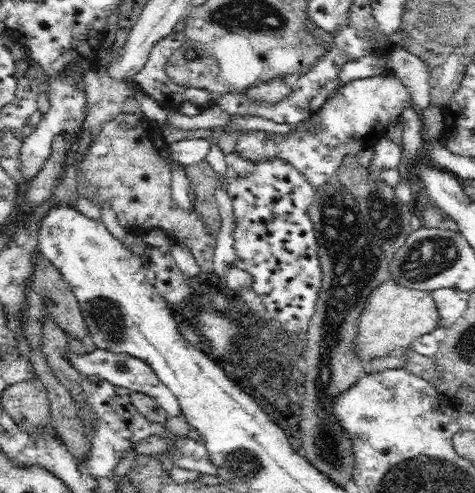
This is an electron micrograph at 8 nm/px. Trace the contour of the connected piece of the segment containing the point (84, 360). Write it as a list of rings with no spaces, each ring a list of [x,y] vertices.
[[[68,346],[65,348],[65,356],[67,356],[69,361],[71,361],[71,365],[73,365],[73,367],[78,371],[81,371],[85,376],[96,375],[101,379],[108,380],[111,384],[129,388],[130,391],[148,394],[149,396],[152,396],[157,403],[159,403],[161,408],[166,410],[168,415],[177,416],[182,412],[179,401],[167,386],[159,380],[155,371],[153,371],[149,364],[135,356],[107,350],[105,348],[96,348],[88,354],[86,352],[82,354],[75,354],[69,350]]]

